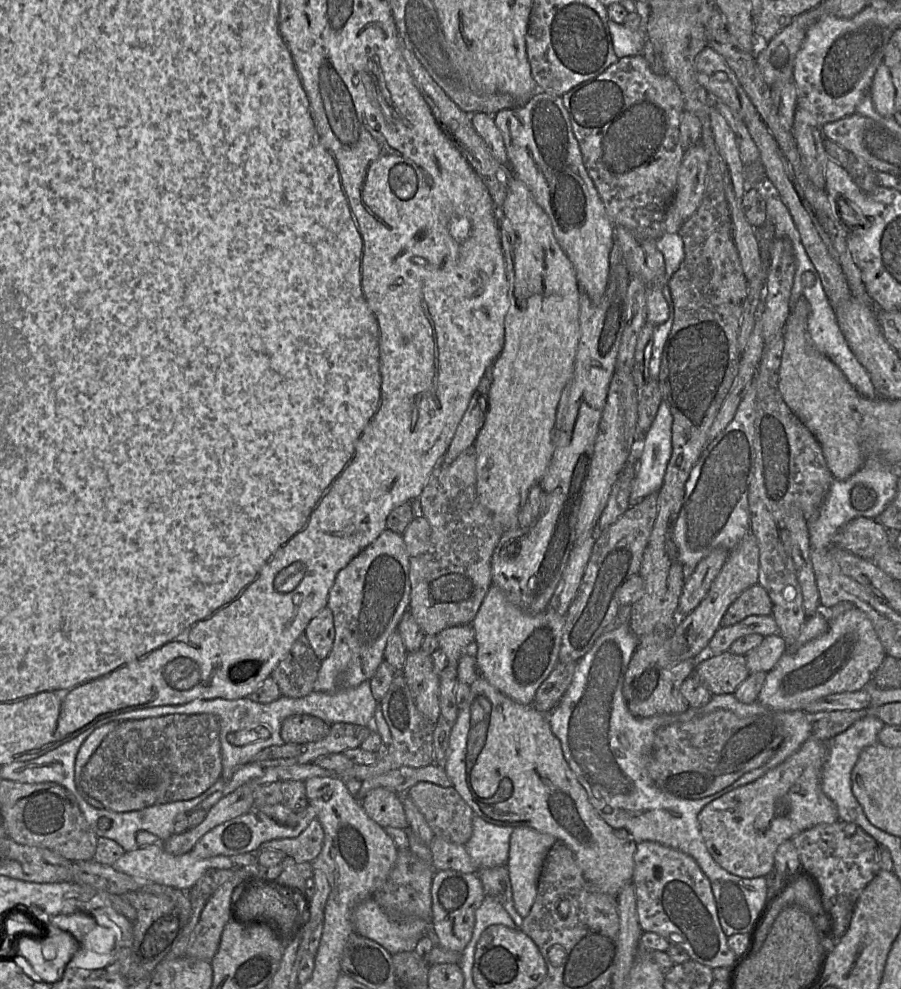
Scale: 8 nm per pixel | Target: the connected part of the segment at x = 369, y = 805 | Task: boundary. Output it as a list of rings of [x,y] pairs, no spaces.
[[[377,787],[367,792],[360,804],[367,815],[383,828],[408,829],[403,798],[397,792],[388,788]]]

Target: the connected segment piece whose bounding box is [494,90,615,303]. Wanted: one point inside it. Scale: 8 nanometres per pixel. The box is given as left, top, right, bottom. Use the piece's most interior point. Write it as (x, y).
(543, 152)

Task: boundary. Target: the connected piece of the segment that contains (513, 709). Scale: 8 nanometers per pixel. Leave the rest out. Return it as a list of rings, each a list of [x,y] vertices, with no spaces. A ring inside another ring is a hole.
[[[483,677],[478,678],[470,686],[470,695],[463,708],[459,710],[457,720],[451,726],[449,737],[449,748],[447,757],[442,764],[447,776],[452,782],[452,786],[461,795],[464,801],[472,808],[475,815],[481,817],[485,821],[500,825],[500,826],[516,826],[526,825],[534,830],[549,834],[557,839],[557,841],[564,842],[574,853],[576,861],[583,871],[584,877],[600,891],[618,896],[619,892],[629,883],[632,882],[634,871],[634,854],[636,851],[636,842],[629,837],[623,837],[620,834],[627,835],[627,832],[622,829],[613,829],[599,815],[595,812],[594,808],[588,801],[586,790],[577,780],[574,772],[566,762],[560,742],[551,731],[548,723],[547,715],[539,712],[531,705],[521,705],[498,691]]]

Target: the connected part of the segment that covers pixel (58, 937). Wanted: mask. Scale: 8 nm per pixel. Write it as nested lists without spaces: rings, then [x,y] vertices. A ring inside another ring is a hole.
[[[47,925],[42,930],[43,933],[55,935],[55,945],[38,945],[38,957],[50,962],[55,970],[64,972],[73,955],[81,947],[70,933],[53,925]]]

